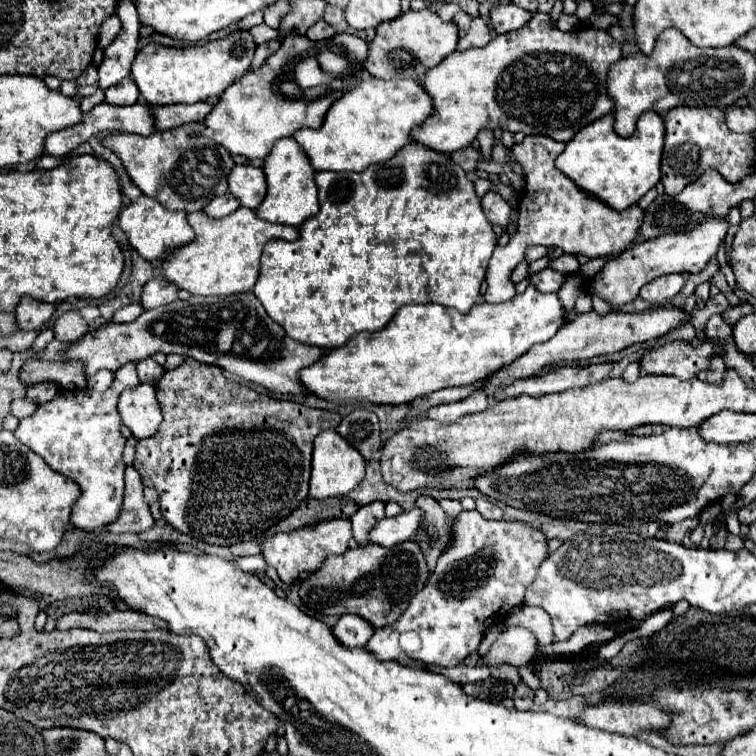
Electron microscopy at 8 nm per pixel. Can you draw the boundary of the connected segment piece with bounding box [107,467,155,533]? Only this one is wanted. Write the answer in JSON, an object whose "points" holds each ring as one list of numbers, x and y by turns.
{"points":[[125,467,125,499,121,515,107,527,111,533,145,533,155,525,149,505,143,501,143,483,133,467]]}

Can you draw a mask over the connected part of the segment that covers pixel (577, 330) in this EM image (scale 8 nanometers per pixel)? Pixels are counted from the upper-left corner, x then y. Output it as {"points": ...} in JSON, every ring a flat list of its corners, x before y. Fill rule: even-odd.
{"points":[[655,307,655,309,647,311,647,313,621,313,621,311,611,311,605,317,601,317,595,311,583,313,583,315,575,315,575,319,571,319,569,323,565,323,563,329,559,329,555,333,555,337,551,337,545,343,533,345,523,357,515,359,511,365,505,365,497,373,493,373,479,389,485,391,487,397,495,397,495,393,503,391,505,387,513,385,515,381,535,377,547,365,555,365,559,361,591,359,595,355,609,355,609,353,617,353,617,351,621,351,621,349,625,349,625,347,629,347,633,343,653,341,657,337,663,337,671,329,679,327,685,321,685,317,687,317,685,311,669,309,669,307]]}

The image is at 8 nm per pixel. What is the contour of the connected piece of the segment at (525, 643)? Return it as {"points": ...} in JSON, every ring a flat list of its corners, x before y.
{"points":[[509,627,491,645,489,653,483,657,483,665,527,665,537,655,537,637,525,627]]}

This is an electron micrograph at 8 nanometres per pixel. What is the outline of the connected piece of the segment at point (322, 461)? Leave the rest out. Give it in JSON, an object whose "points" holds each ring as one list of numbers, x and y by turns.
{"points":[[337,431,319,433,315,439,315,455,311,461,311,481,309,481,309,497,315,499,329,499,329,497,343,497,353,491,359,481,365,477,365,461]]}

